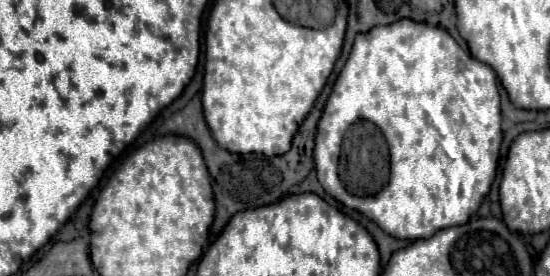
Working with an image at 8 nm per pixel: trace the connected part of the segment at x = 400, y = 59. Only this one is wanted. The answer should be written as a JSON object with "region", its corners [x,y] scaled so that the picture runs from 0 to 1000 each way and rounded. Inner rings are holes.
{"region":[[[733,65],[725,80],[704,87],[704,94],[682,94],[664,123],[653,123],[645,138],[642,181],[616,261],[609,312],[595,355],[595,377],[587,391],[587,413],[576,442],[576,493],[573,493],[573,616],[584,674],[591,681],[595,703],[602,703],[609,725],[620,739],[660,768],[667,790],[675,790],[696,841],[704,841],[715,862],[729,870],[762,870],[787,855],[798,826],[816,826],[827,812],[845,812],[871,754],[875,725],[893,681],[893,659],[904,623],[904,572],[907,572],[907,536],[911,536],[911,391],[909,341],[904,319],[904,275],[885,232],[871,232],[864,210],[853,196],[842,196],[838,167],[816,130],[809,101],[798,94],[780,94],[773,80],[755,80],[747,65]]]}

